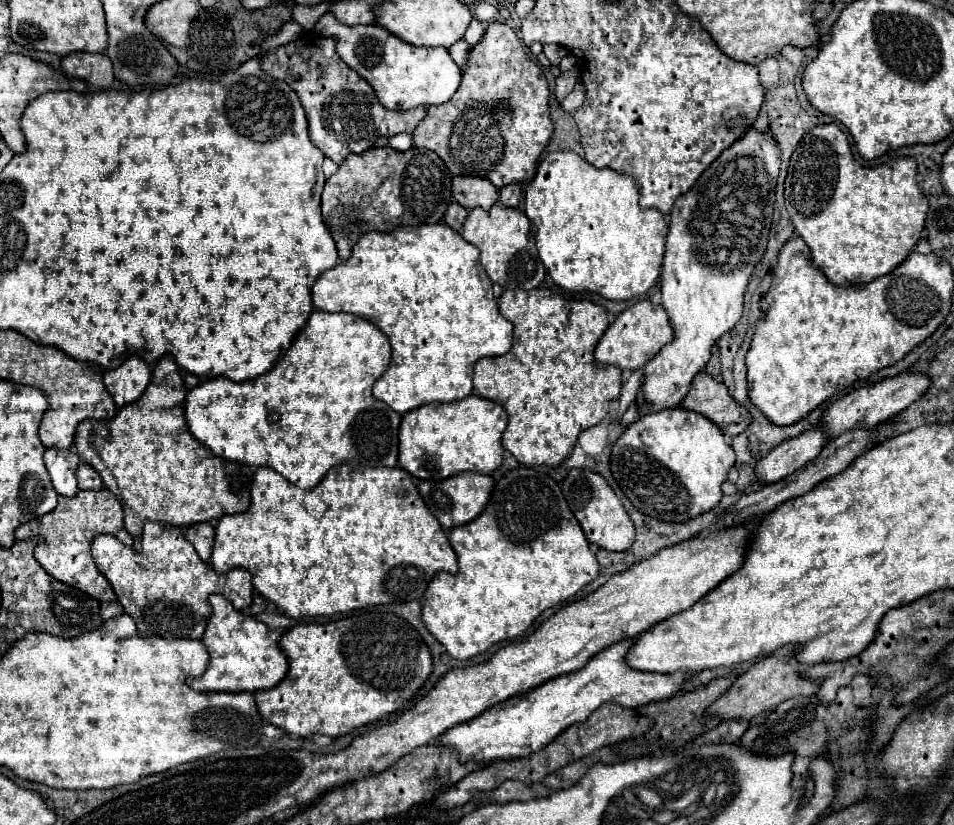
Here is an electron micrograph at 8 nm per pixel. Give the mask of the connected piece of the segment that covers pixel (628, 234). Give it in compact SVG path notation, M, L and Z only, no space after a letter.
M556 151L542 159L534 179L526 187L524 213L534 227L538 255L556 285L566 291L592 291L612 301L628 301L644 295L658 283L668 227L658 209L644 211L638 199L640 189L632 177L614 169L596 169L578 153Z

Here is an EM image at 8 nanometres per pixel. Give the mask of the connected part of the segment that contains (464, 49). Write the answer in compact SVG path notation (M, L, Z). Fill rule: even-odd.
M460 39L454 47L450 47L448 49L450 51L450 55L452 55L452 59L464 69L466 67L466 63L468 63L468 53L470 53L470 45L464 41L464 39Z

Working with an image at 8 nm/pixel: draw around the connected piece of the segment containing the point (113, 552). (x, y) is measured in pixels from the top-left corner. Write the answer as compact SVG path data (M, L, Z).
M156 521L146 523L142 551L134 551L112 535L98 535L92 541L92 557L114 587L118 601L134 619L140 633L164 639L202 639L212 615L212 607L208 603L212 593L224 595L236 609L246 609L252 605L252 575L246 569L232 569L226 575L216 573L198 557L194 545L184 537L182 529L174 525L160 525Z

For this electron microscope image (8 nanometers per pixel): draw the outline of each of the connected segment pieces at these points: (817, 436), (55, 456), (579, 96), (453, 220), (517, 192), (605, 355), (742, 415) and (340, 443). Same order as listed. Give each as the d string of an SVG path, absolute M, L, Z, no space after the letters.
M810 429L794 439L788 439L774 447L756 465L756 477L764 483L776 483L794 471L798 471L808 461L816 459L822 447L828 443L824 429Z
M46 449L44 463L56 491L64 497L74 497L78 493L76 485L76 469L80 463L78 453L70 449Z
M578 83L576 87L574 87L574 91L572 93L568 93L566 95L566 99L562 99L562 109L564 111L568 111L568 113L574 113L576 109L580 109L582 107L582 103L584 103L584 85L582 83Z
M450 203L450 209L446 211L444 223L446 223L448 227L452 227L454 231L460 231L462 225L464 225L466 215L468 215L468 209L464 209L464 207L458 205L458 203Z
M506 185L500 189L500 203L506 207L518 207L522 199L522 189L520 185Z
M644 299L616 317L616 321L606 329L600 343L596 345L594 357L600 363L616 365L620 369L640 369L672 339L672 335L674 331L670 327L666 309L662 305L652 305L648 299Z
M704 371L694 377L682 407L714 421L724 431L726 439L744 433L752 423L752 413L748 409L740 409L740 405L728 395L726 385L716 383L716 379Z
M314 311L284 359L268 373L242 383L214 377L188 391L188 427L192 435L218 453L218 457L254 467L270 467L302 489L312 489L324 479L330 467L348 461L372 467L394 467L398 463L398 429L402 415L372 397L374 381L380 379L390 365L390 353L388 337L374 323L350 313Z

